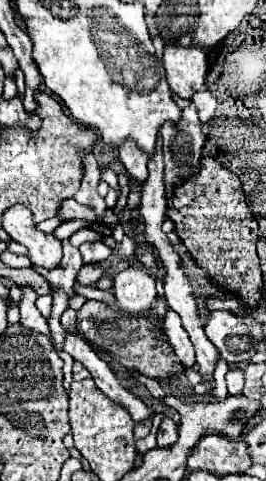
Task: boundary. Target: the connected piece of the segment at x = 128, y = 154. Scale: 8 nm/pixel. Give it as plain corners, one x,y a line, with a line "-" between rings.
136,143
120,145
118,147
118,155
120,155
122,165
130,173
130,177
138,179
140,183
144,183
146,177
148,177
148,171
146,171
148,155
144,155
144,151
140,151
140,147
136,147

